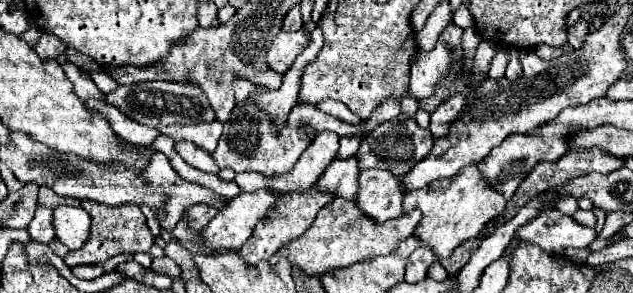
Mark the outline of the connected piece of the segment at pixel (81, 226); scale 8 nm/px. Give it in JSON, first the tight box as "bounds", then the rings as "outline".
{"bounds":[54,206,90,250],"outline":[[[58,206],[54,208],[56,238],[70,250],[80,250],[90,234],[90,214],[84,208]]]}

